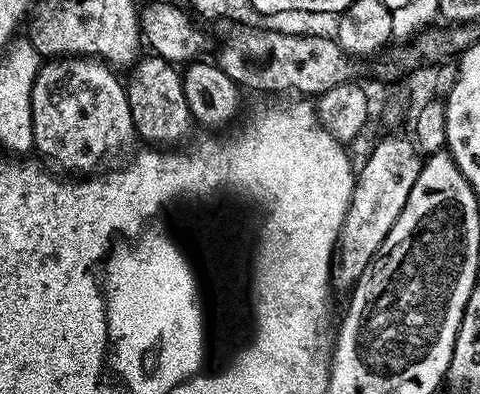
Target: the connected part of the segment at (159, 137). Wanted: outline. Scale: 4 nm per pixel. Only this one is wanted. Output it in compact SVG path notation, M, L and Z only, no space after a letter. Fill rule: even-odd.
M153 54L139 59L131 69L130 78L126 80L126 96L135 133L154 142L156 146L174 146L184 139L194 126L194 119L188 110L187 98L184 97L182 75L179 69L166 59Z

